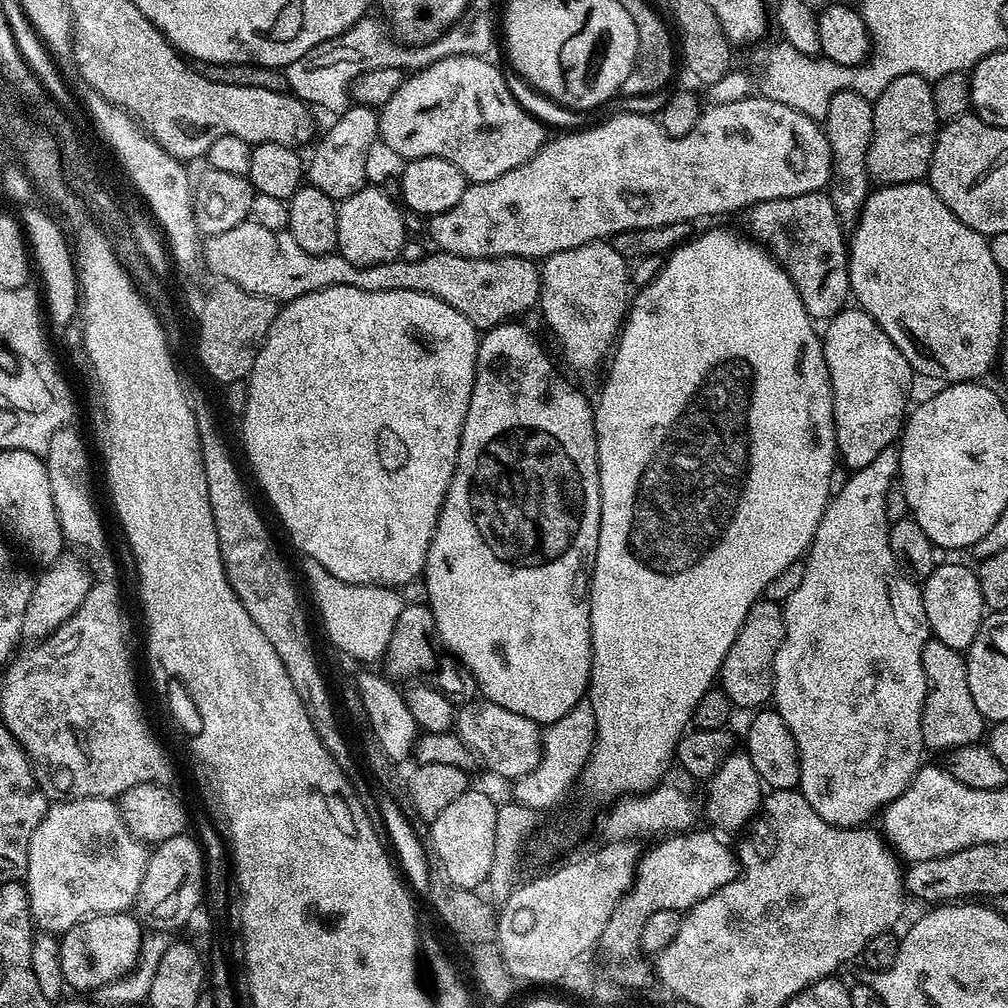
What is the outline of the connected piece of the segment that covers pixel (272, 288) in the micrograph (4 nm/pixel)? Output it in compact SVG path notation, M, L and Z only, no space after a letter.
M250 218L242 221L238 226L234 226L234 230L225 230L223 234L214 234L207 237L202 244L202 264L208 267L210 271L220 280L229 280L238 286L242 286L242 290L246 290L250 294L258 294L265 296L277 302L287 302L298 298L302 294L310 294L317 292L323 288L330 286L354 286L358 290L370 290L371 292L389 292L390 290L414 290L422 294L430 294L434 298L438 298L442 302L446 302L446 306L454 306L454 310L458 310L458 314L462 314L462 318L466 318L477 330L487 330L495 328L497 324L503 324L509 318L520 318L523 312L528 312L537 307L540 303L540 269L537 261L527 260L526 258L518 258L517 256L491 256L490 258L462 258L458 254L450 254L449 252L441 252L439 250L429 251L418 262L406 262L402 259L394 259L390 262L378 262L374 266L354 266L350 262L346 262L346 258L339 254L329 254L326 256L315 256L306 250L302 250L302 246L298 246L298 242L294 242L294 238L288 231L275 232L274 230L266 230L266 226L258 226Z

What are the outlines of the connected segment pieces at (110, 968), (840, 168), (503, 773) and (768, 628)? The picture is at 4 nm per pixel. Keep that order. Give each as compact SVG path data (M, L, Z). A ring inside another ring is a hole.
M128 912L91 916L88 920L78 922L78 926L74 926L59 937L60 961L65 985L69 989L107 989L118 978L122 978L136 967L141 939L142 925L135 915Z
M849 88L842 89L834 98L830 98L830 110L826 110L822 127L830 142L832 151L832 176L828 179L826 195L834 206L845 229L855 229L860 222L860 211L868 200L870 177L866 166L866 154L874 134L873 101ZM869 184L869 185L868 185Z
M480 698L477 701L477 704L465 703L457 711L454 725L456 735L462 738L466 747L476 753L481 765L485 764L494 775L501 776L507 782L518 781L530 774L542 758L541 725L489 700Z
M767 598L757 600L754 606L750 606L750 614L746 614L746 622L738 630L738 638L734 638L734 646L730 646L730 654L720 667L718 684L728 695L729 702L737 709L752 708L751 710L760 710L765 707L764 703L772 700L772 685L775 684L774 678L774 658L778 654L778 646L782 646L784 637L784 610L777 601Z

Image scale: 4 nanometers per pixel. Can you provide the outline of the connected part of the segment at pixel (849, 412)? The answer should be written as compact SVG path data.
M845 306L833 320L827 321L822 332L824 357L832 383L832 413L836 427L836 450L842 457L842 464L848 470L870 466L882 450L893 447L904 427L906 413L909 411L908 391L912 388L914 373L910 362L902 358L902 350L890 342L890 338L859 306Z

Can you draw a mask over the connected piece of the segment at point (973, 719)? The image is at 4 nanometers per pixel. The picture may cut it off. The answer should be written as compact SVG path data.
M929 639L927 646L922 650L922 666L928 679L928 693L924 699L920 723L925 749L937 748L944 754L953 748L977 743L985 735L985 718L978 714L978 706L974 706L974 698L970 698L967 665L968 661L961 649L946 646L946 642L941 640Z

